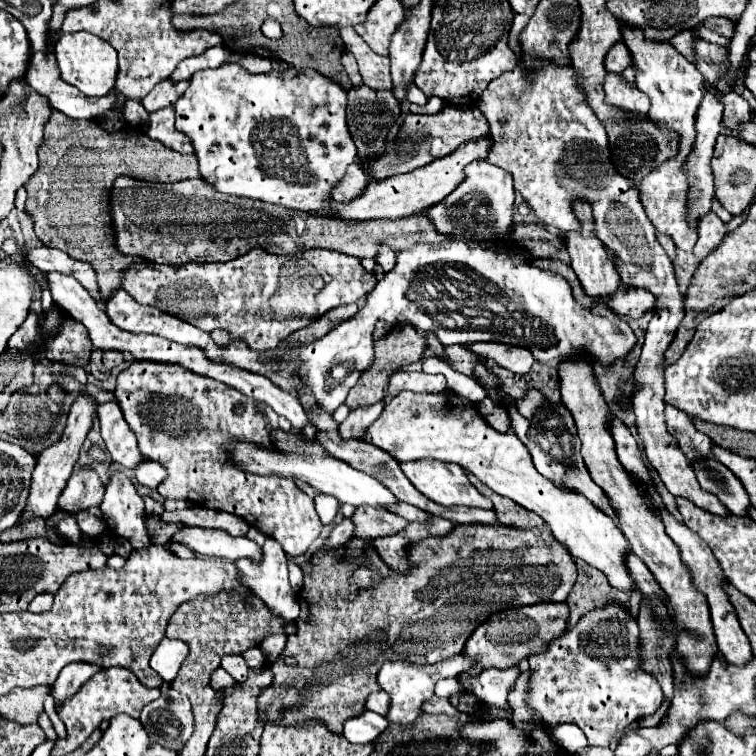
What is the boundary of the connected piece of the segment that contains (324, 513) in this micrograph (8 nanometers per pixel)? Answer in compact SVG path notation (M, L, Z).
M319 495L315 497L315 507L317 507L317 513L319 513L319 519L323 525L331 525L337 517L337 509L339 509L339 503L329 497L329 495Z

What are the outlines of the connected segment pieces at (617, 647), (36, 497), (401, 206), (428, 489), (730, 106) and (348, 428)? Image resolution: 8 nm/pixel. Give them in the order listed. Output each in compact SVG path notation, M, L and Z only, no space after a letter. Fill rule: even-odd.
M611 605L591 611L577 627L555 639L547 651L529 657L533 671L529 703L543 715L545 727L553 729L561 723L575 723L587 735L589 745L609 747L637 717L655 713L661 707L663 691L651 675L639 671L637 641L637 621L623 607Z
M81 393L77 397L77 401L73 403L71 411L69 411L69 419L67 419L67 427L65 427L65 433L61 437L59 443L51 445L49 449L45 449L39 459L37 459L37 465L33 469L33 477L31 477L31 491L29 491L29 499L27 499L27 505L23 509L23 515L17 523L25 523L25 521L31 521L31 519L49 519L53 513L55 513L55 503L63 491L63 487L67 485L67 479L79 459L79 451L81 451L81 445L93 425L93 419L97 415L97 405L91 401L91 397L87 393Z
M485 135L479 137L475 141L463 143L461 147L457 147L451 155L441 157L439 161L433 161L421 169L415 169L411 173L403 173L403 175L395 175L391 179L385 181L369 181L365 195L351 201L351 203L337 203L331 201L331 209L345 217L345 219L359 219L359 221L369 221L369 219L397 219L403 215L415 215L415 213L423 213L427 207L431 207L431 203L439 203L439 199L445 199L459 183L463 183L465 179L465 167L471 161L479 161L479 159L487 159L489 149L493 147L493 135Z
M421 459L421 461L407 461L401 463L401 469L405 477L413 483L417 491L421 491L425 497L439 505L465 505L465 507L481 507L481 509L491 509L491 499L481 495L467 479L465 471L455 465L455 463L443 463L435 459Z
M731 93L731 95L725 95L723 99L726 103L723 104L723 121L721 121L723 127L741 127L751 119L751 107L741 95Z
M375 403L369 407L359 407L349 411L349 417L339 425L339 435L343 435L343 439L359 439L359 435L363 435L363 431L381 415L385 403Z

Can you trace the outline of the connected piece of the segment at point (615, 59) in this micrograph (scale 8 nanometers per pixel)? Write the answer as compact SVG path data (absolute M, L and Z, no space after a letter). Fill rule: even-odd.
M621 41L615 43L615 45L607 51L603 65L605 65L607 73L619 73L619 71L627 69L627 67L631 65L631 55L629 55L627 47L625 47Z

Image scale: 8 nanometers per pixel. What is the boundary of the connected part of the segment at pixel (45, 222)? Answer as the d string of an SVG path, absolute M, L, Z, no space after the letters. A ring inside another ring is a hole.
M53 111L51 119L45 125L45 137L39 145L39 169L31 175L31 179L25 183L27 189L27 203L25 213L31 217L35 235L49 247L63 249L69 253L69 257L75 257L77 261L87 261L93 265L97 273L97 285L103 299L111 299L111 293L121 287L121 275L123 269L127 269L131 263L143 263L141 257L123 255L115 245L115 241L109 241L111 235L111 219L109 219L109 193L113 189L113 181L119 175L141 179L141 181L153 181L153 183L175 183L185 179L199 179L199 163L195 155L179 155L177 151L171 151L163 147L159 141L147 139L147 135L139 129L131 129L131 125L125 125L129 129L107 133L101 129L101 125L95 119L77 121L61 111Z

